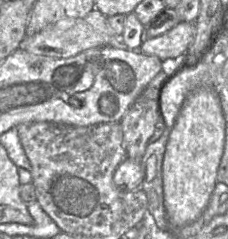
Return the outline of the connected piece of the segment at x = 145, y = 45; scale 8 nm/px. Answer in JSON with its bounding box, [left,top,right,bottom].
[139,21,195,66]

